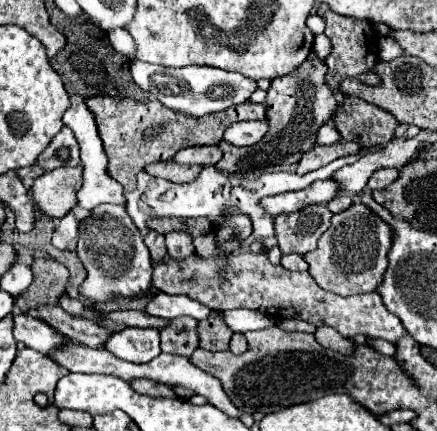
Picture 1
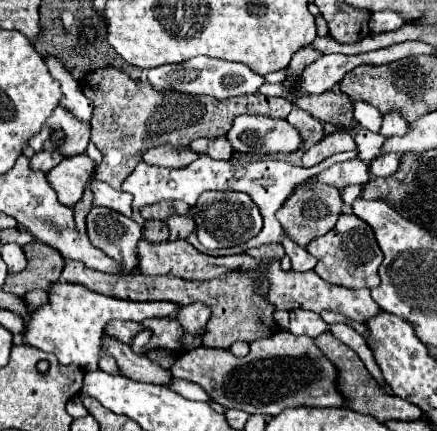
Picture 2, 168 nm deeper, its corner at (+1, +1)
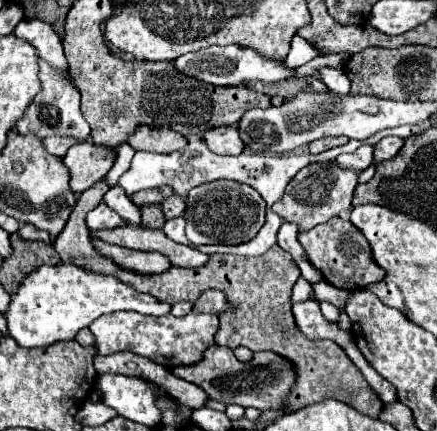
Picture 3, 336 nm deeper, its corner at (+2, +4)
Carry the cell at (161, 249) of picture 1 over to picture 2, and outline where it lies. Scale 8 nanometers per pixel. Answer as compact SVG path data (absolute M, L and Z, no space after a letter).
M149 219L143 225L143 237L151 243L161 243L169 239L169 229L165 221L157 221L157 219Z

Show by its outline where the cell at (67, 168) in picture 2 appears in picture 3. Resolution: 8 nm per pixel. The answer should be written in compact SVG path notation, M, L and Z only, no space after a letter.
M90 140L76 142L62 158L66 168L70 170L70 190L74 194L80 194L90 188L90 184L102 180L112 168L114 160L116 154L108 148L96 146Z

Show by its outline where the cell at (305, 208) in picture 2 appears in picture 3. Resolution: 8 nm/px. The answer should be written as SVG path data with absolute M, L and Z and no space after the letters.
M314 162L308 164L306 168L302 168L286 186L282 200L278 200L272 210L286 222L292 222L298 226L300 232L306 232L310 228L314 228L316 224L328 222L334 216L342 216L344 212L350 210L350 202L352 202L352 194L356 188L356 172L338 168L332 162Z

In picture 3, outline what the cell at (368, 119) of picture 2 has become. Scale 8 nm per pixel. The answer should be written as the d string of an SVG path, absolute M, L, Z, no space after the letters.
M324 68L320 72L320 80L336 94L340 96L346 96L350 92L350 80L346 78L346 74L342 70L336 70L336 68Z

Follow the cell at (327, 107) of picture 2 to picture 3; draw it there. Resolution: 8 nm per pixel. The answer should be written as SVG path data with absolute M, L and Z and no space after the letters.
M282 80L282 82L274 82L274 84L262 84L262 82L250 82L246 84L248 88L262 92L266 96L282 96L286 100L294 98L300 92L328 92L326 84L322 84L320 80L314 80L314 84L302 84L302 80Z

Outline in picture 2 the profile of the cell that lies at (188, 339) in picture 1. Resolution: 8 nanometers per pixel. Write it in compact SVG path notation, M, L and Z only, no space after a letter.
M191 303L191 305L187 305L187 307L181 307L181 309L179 309L179 315L177 315L179 323L181 323L181 325L185 327L185 331L187 331L187 337L195 335L195 331L197 331L199 327L207 325L209 317L211 317L211 309L209 309L205 303Z

